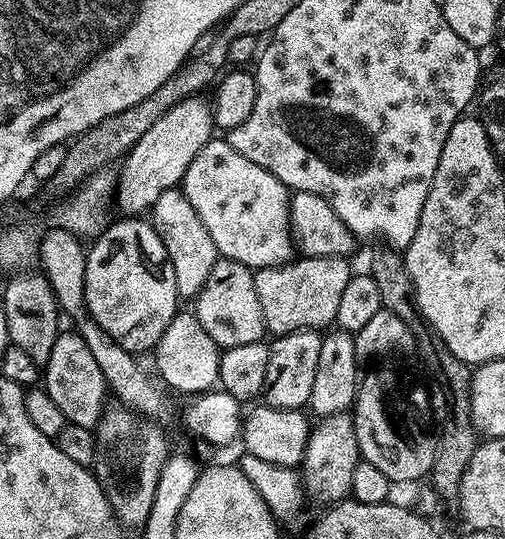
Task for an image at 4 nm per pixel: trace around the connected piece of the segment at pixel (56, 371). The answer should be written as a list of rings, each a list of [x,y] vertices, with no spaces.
[[[62,331],[57,335],[54,351],[50,351],[48,364],[42,369],[42,385],[71,424],[95,430],[96,424],[103,419],[104,400],[109,400],[110,390],[102,375],[102,367],[98,367],[98,359],[94,359],[79,332]]]

